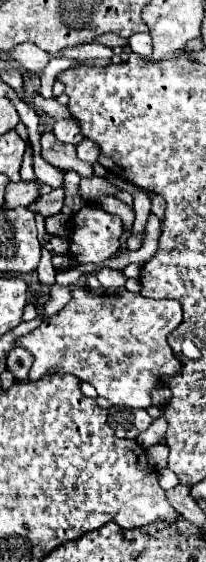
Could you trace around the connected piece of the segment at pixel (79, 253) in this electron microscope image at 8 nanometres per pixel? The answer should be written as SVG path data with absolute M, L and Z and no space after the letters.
M85 204L73 216L73 234L69 236L69 252L77 264L101 264L115 256L121 246L123 222L119 216Z

